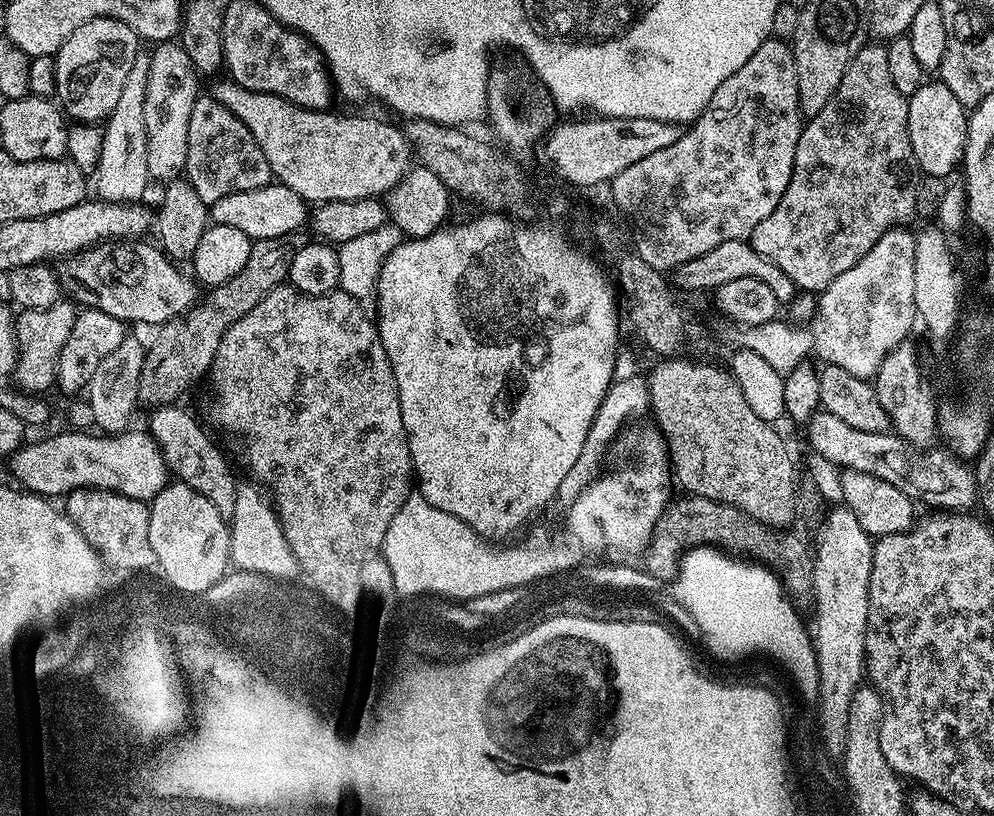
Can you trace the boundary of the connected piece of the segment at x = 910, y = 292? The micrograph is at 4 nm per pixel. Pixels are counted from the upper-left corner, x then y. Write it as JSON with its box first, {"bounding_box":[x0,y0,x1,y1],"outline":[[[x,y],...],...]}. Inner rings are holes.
{"bounding_box":[810,226,918,381],"outline":[[[904,226],[891,228],[846,274],[838,274],[834,282],[825,292],[819,293],[816,311],[810,321],[812,347],[815,355],[821,356],[824,364],[833,364],[846,374],[854,374],[858,378],[871,381],[876,371],[886,362],[886,354],[890,354],[902,343],[909,339],[912,323],[917,323],[918,317],[914,306],[914,246],[916,237]]]}

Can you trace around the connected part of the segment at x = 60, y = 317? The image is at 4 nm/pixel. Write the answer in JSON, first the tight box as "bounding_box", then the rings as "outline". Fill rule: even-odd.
{"bounding_box":[14,298,77,394],"outline":[[[61,298],[54,306],[26,308],[15,313],[18,351],[14,380],[23,391],[44,394],[48,387],[56,384],[58,358],[62,358],[62,346],[66,346],[66,338],[70,338],[70,330],[74,330],[77,311],[77,305],[71,299]]]}

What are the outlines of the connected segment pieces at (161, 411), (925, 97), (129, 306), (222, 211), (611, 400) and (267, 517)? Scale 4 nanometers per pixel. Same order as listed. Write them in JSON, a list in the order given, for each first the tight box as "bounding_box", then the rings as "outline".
[{"bounding_box":[147,403,232,494],"outline":[[[179,403],[166,404],[163,407],[153,407],[152,417],[147,427],[153,436],[157,437],[168,458],[169,469],[176,472],[181,481],[191,488],[198,489],[205,494],[217,494],[232,480],[232,468],[224,457],[224,452],[204,433],[204,428]]]},{"bounding_box":[908,82,968,176],"outline":[[[925,82],[914,95],[908,97],[908,133],[914,150],[916,167],[928,176],[948,176],[961,167],[966,146],[968,112],[954,98],[950,86],[939,82]]]},{"bounding_box":[58,238,198,326],"outline":[[[144,238],[101,242],[93,248],[77,252],[75,256],[61,259],[58,272],[63,287],[67,291],[69,288],[73,292],[71,295],[81,305],[101,308],[106,314],[129,325],[159,326],[175,316],[187,313],[198,300],[197,281],[191,275],[183,276],[163,248],[148,242]]]},{"bounding_box":[210,182,310,241],"outline":[[[273,182],[258,190],[238,190],[234,194],[226,194],[226,198],[218,198],[218,202],[210,206],[210,220],[213,224],[235,226],[255,241],[299,233],[309,223],[310,208],[290,186]]]},{"bounding_box":[558,373,651,503],"outline":[[[638,373],[632,378],[613,381],[608,388],[606,398],[603,399],[602,406],[599,407],[599,413],[595,415],[592,429],[587,435],[586,446],[582,448],[578,462],[574,462],[573,469],[562,478],[558,498],[564,500],[563,503],[571,503],[587,485],[601,475],[603,469],[601,461],[606,454],[606,446],[619,434],[624,422],[644,412],[647,413],[651,407],[650,400],[648,378],[645,375]]]},{"bounding_box":[230,484,297,578],"outline":[[[244,484],[236,492],[236,502],[230,512],[230,531],[232,534],[231,563],[237,569],[251,569],[264,576],[288,578],[297,567],[294,554],[288,545],[284,526],[273,501],[268,500],[252,484]]]}]

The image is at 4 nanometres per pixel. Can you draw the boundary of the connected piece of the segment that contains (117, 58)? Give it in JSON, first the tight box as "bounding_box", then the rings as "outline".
{"bounding_box":[54,18,140,125],"outline":[[[94,18],[78,26],[78,30],[66,38],[54,59],[56,96],[69,121],[95,125],[112,115],[118,106],[126,76],[140,52],[140,44],[136,40],[139,40],[136,31],[126,26],[126,22],[114,18]]]}

